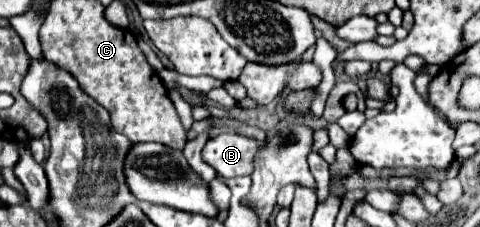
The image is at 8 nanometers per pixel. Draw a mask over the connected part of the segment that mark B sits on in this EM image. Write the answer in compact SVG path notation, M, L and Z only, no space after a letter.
M222 132L208 140L202 150L202 158L224 178L250 176L254 170L254 156L264 148L264 144L264 140L236 132Z

